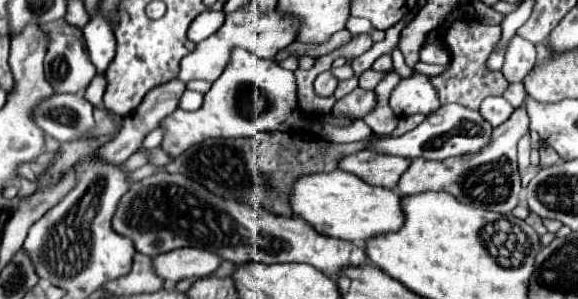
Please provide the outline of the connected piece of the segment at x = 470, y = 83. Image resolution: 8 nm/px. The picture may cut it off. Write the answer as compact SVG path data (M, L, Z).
M474 18L464 20L464 24L452 24L446 30L444 44L452 52L450 70L446 70L440 76L430 78L440 94L440 104L456 102L456 104L462 104L466 108L478 110L480 102L486 96L502 96L504 94L504 90L508 88L506 78L500 72L486 68L486 60L488 60L490 52L494 50L494 46L498 44L498 40L500 40L500 26L488 26L488 24L482 24Z

